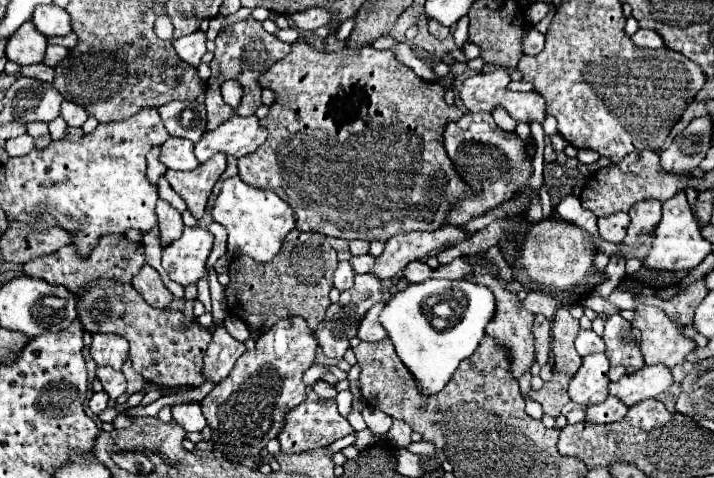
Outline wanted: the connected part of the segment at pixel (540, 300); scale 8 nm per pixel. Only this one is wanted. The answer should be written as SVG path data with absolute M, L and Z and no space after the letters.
M528 292L528 296L522 300L522 304L532 310L534 314L544 314L548 320L554 316L556 312L556 300L544 292Z

